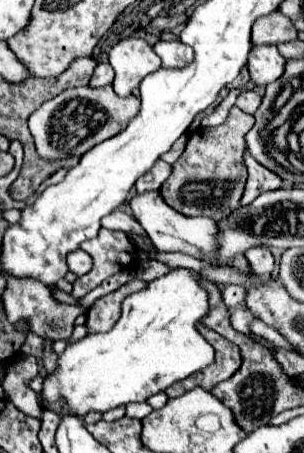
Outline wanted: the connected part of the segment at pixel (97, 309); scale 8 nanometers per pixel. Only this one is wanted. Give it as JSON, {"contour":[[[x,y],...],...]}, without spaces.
{"contour":[[[134,277],[130,283],[122,285],[118,291],[108,293],[100,297],[86,313],[86,329],[88,333],[98,333],[98,331],[110,331],[114,323],[118,321],[120,315],[120,303],[126,295],[140,291],[146,287],[147,283]]]}

